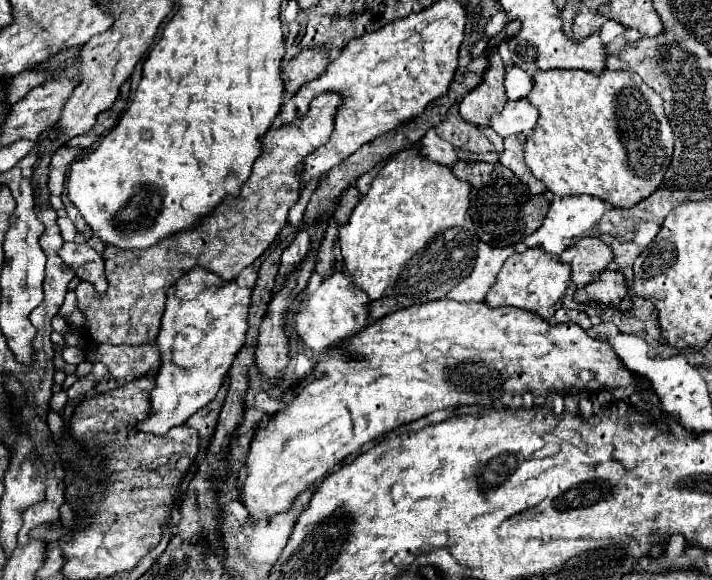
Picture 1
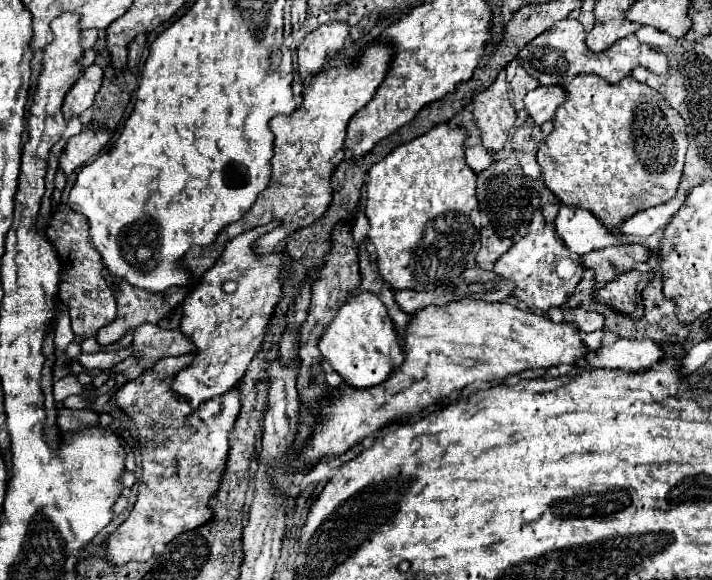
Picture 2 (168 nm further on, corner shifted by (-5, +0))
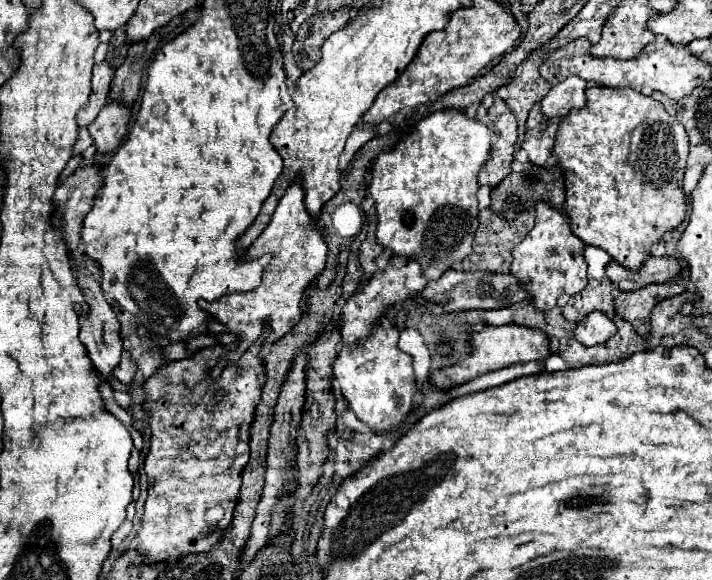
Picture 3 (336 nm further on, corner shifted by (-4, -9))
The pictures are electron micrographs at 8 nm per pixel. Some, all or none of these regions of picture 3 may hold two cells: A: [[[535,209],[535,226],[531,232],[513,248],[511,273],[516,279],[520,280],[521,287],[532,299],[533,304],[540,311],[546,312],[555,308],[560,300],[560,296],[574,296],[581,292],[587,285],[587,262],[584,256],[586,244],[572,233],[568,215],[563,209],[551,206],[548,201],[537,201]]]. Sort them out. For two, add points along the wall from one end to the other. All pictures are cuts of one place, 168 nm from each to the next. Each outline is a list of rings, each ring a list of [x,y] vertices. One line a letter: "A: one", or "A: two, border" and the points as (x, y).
A: one

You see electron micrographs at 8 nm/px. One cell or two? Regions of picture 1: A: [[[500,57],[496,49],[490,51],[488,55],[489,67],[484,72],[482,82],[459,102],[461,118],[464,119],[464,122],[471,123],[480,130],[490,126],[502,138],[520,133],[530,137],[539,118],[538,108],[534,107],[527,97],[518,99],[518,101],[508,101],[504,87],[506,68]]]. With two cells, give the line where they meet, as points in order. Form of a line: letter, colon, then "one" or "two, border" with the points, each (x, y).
A: two, border (507, 100), (503, 108), (490, 118), (490, 125)

